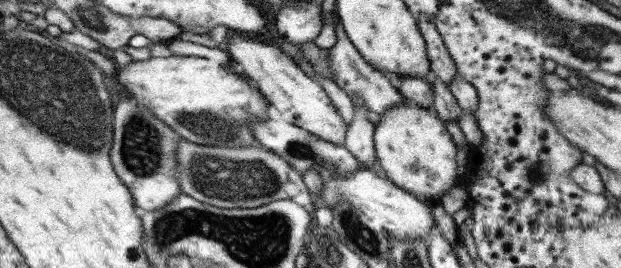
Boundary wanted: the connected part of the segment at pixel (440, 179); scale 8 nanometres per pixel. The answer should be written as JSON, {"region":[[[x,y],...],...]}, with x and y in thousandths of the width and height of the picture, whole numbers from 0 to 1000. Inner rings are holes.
{"region":[[[655,369],[652,388],[623,410],[602,463],[601,515],[605,604],[639,701],[700,757],[733,694],[733,541],[697,410],[675,403]]]}

